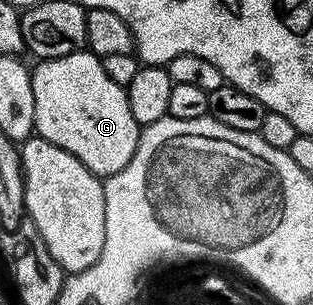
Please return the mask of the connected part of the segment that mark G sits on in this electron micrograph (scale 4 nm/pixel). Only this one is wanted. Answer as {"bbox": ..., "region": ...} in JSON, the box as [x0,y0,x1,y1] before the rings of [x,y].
{"bbox":[33,49,139,177],"region":[[[90,49],[34,64],[33,105],[38,138],[49,141],[77,157],[81,165],[100,177],[125,169],[139,144],[139,123],[133,121],[127,92],[117,81],[109,81],[100,56]]]}

